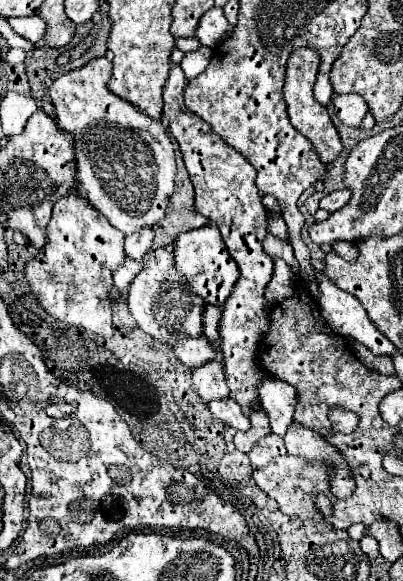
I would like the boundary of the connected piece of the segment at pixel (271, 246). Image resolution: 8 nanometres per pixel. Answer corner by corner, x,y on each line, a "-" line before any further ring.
268,233
266,239
264,239
264,251
266,251
272,259
284,259
284,261
290,263
292,269
298,273
296,259
294,259
294,255
292,255
292,247
290,247
290,243
286,243
284,239
272,237
272,233

